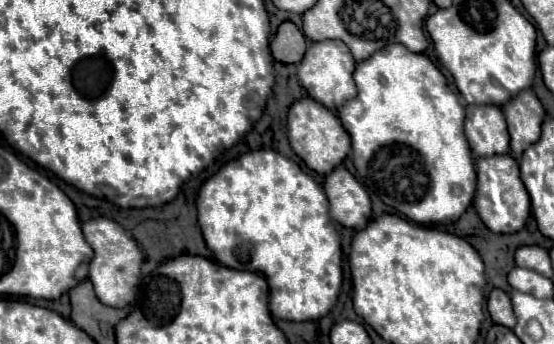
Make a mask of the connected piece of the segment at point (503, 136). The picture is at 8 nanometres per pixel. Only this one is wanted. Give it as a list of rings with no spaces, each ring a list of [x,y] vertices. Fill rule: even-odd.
[[[466,106],[466,140],[476,156],[508,154],[508,128],[496,106]]]

